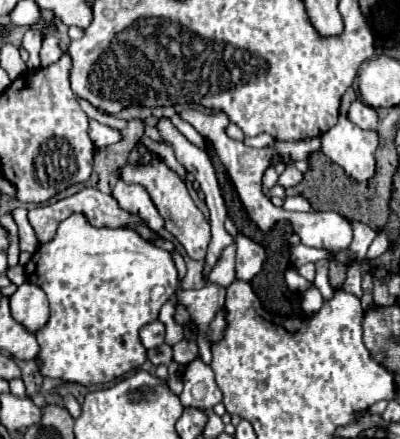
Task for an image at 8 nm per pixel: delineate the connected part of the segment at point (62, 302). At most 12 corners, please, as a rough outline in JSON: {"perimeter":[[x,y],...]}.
{"perimeter":[[64,219],[24,269],[50,301],[40,375],[84,387],[146,361],[180,289],[132,229]]}

